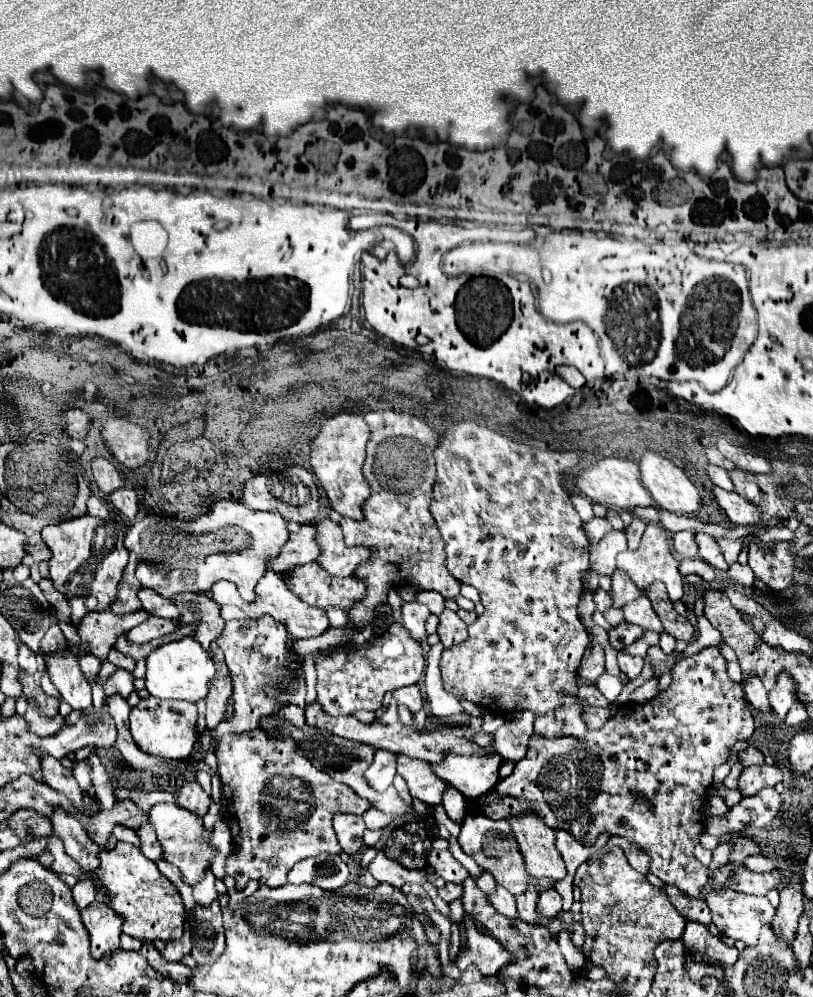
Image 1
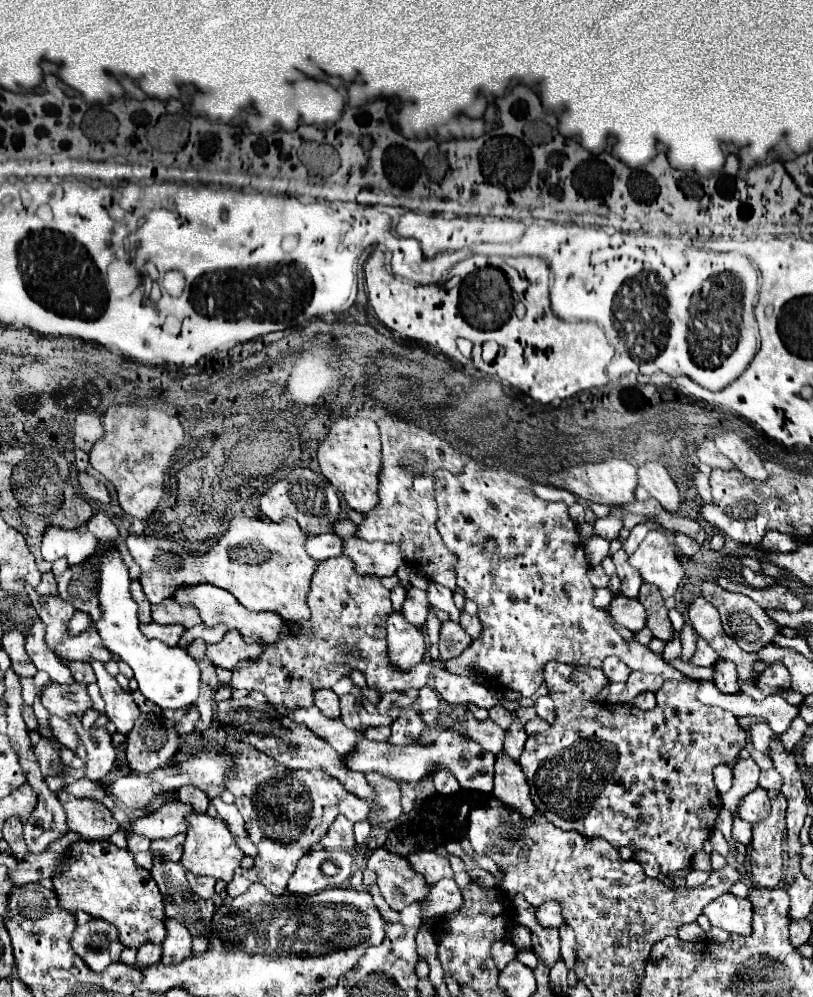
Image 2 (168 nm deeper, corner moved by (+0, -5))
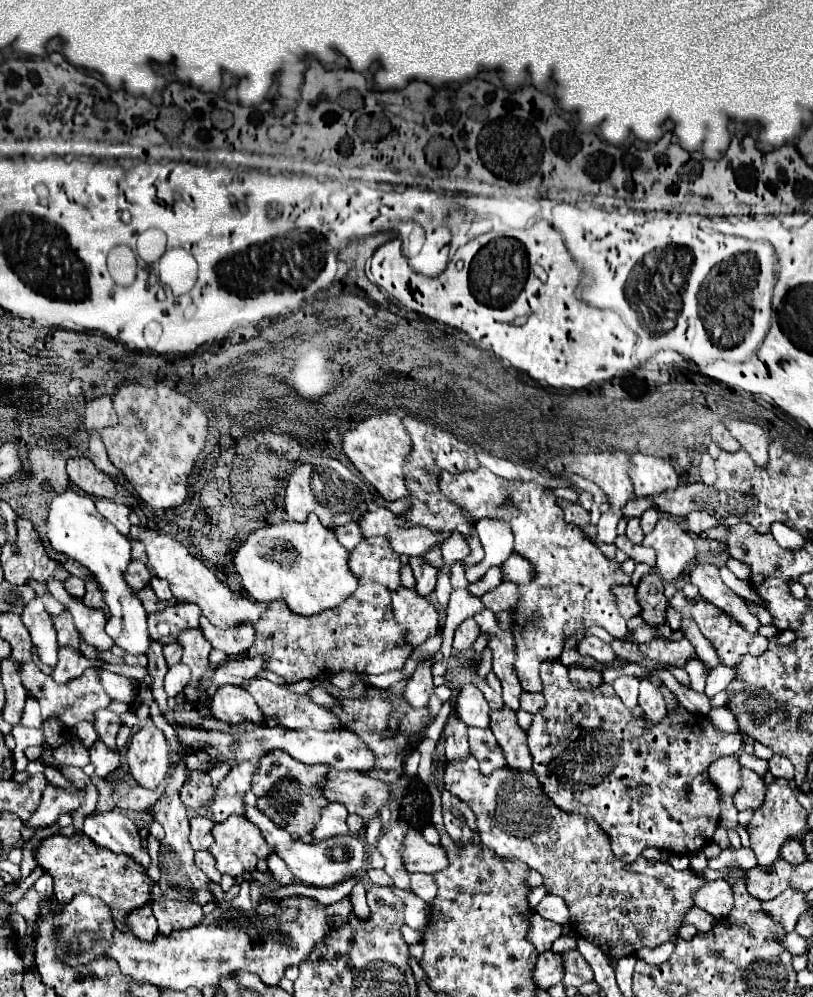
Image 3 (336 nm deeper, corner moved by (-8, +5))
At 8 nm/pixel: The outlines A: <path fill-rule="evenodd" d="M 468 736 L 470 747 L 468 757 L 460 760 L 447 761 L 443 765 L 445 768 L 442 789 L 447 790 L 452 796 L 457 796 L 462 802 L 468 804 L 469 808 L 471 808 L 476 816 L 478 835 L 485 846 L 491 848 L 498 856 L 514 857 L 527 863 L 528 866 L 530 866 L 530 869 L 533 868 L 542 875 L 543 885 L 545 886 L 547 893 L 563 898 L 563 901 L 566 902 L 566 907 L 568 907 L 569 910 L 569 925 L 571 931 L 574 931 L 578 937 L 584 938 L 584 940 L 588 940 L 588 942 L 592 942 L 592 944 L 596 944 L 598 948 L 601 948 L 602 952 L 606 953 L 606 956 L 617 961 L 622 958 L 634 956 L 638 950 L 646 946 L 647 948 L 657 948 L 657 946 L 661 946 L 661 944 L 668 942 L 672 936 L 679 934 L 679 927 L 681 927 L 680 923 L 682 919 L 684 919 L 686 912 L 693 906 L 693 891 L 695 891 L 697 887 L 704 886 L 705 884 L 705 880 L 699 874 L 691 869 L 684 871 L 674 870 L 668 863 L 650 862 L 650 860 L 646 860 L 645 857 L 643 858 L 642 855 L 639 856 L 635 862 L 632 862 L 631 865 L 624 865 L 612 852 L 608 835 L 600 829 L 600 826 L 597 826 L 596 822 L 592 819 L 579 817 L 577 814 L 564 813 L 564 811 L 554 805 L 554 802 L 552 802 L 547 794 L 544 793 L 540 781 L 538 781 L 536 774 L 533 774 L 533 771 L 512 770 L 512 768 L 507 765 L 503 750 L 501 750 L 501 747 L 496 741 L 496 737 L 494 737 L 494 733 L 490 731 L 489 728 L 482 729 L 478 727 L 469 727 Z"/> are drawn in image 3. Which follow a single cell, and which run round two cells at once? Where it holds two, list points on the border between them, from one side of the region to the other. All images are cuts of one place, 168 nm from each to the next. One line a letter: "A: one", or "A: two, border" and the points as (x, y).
A: two, border (470, 752), (483, 773), (489, 773), (506, 765)

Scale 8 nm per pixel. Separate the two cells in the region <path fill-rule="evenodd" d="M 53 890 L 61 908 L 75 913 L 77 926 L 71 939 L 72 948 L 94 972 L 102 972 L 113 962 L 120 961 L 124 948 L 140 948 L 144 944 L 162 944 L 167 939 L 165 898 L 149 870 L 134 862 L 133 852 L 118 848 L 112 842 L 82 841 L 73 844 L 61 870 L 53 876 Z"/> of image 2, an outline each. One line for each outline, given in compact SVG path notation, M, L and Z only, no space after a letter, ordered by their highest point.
M109 841L78 842L71 846L68 860L53 876L53 884L61 908L72 913L86 912L116 926L120 943L126 948L162 944L167 939L164 895L149 870L134 862L133 852Z
M75 912L75 916L77 926L71 945L88 968L99 973L113 962L120 961L125 946L120 943L118 928L86 912Z

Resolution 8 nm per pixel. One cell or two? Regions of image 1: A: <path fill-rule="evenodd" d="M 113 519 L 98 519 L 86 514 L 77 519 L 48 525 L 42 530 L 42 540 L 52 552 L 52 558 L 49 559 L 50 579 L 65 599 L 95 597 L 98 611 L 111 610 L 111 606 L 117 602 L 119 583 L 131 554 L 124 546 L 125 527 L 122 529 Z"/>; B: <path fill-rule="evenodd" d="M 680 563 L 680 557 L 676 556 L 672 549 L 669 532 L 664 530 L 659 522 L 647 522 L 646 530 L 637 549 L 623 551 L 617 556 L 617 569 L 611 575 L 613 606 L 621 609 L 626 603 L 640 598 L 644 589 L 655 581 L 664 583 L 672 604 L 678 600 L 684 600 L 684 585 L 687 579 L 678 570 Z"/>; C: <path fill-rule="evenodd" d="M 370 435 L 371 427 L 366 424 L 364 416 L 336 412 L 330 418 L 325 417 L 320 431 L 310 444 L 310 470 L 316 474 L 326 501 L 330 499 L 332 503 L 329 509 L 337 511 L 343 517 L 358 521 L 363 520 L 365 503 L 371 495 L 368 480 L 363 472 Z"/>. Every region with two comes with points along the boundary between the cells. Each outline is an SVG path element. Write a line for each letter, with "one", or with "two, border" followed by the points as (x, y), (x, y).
A: one
B: two, border (617, 568), (622, 569), (642, 592)
C: one

